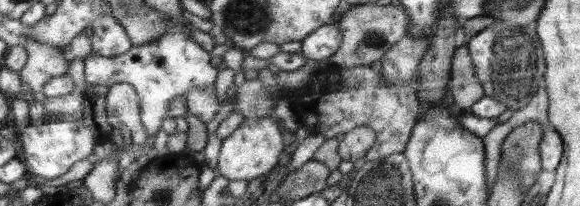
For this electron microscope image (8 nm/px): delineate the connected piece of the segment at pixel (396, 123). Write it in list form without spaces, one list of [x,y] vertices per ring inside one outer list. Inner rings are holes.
[[[340,66],[337,73],[339,87],[333,93],[327,93],[321,99],[321,121],[317,113],[317,127],[310,125],[312,133],[321,134],[324,139],[335,138],[339,133],[347,133],[359,126],[371,126],[375,131],[375,143],[365,154],[365,161],[385,158],[395,152],[406,149],[413,126],[421,114],[418,100],[419,81],[415,80],[406,86],[393,84],[381,85],[370,66],[349,68]],[[343,85],[343,89],[341,89]]]

